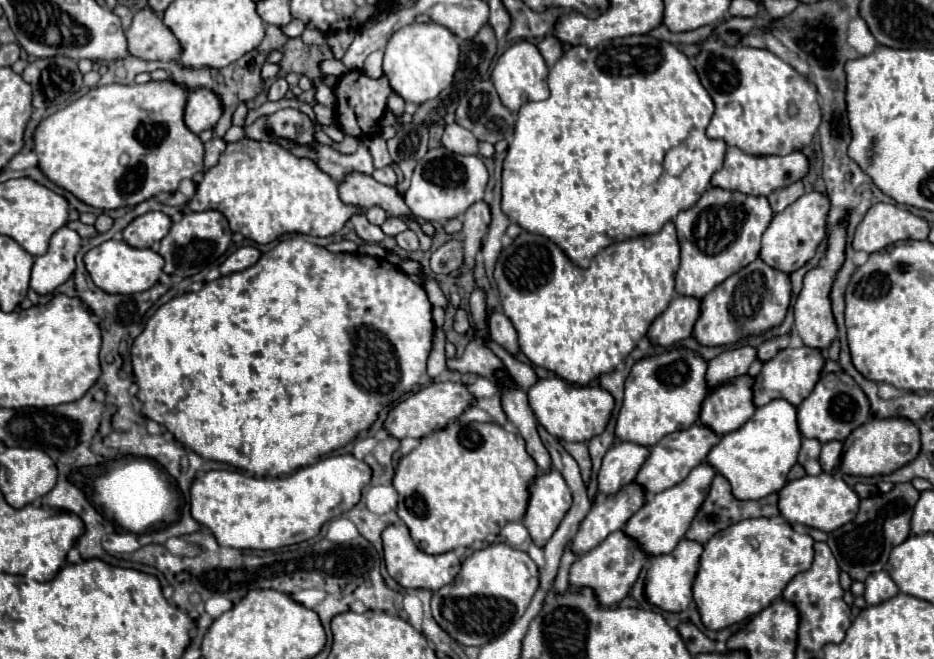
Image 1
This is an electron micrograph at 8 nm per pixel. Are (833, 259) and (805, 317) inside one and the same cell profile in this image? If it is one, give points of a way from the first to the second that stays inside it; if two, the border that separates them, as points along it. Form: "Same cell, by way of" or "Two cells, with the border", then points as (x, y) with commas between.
Same cell, by way of (802, 310)

